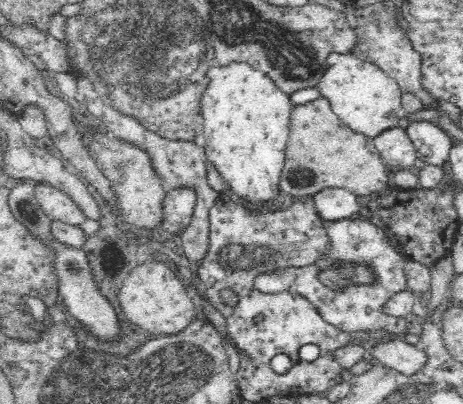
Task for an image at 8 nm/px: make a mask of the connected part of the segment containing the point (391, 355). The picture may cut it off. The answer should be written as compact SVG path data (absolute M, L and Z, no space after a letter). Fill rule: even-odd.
M403 340L376 344L370 351L379 364L403 377L411 378L427 365L427 351L419 345L409 345Z

